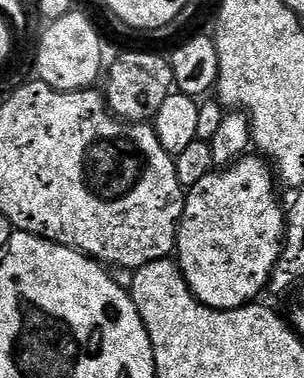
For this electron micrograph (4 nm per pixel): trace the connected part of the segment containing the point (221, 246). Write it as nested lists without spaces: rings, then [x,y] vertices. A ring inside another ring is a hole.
[[[249,155],[235,161],[234,164],[214,171],[206,175],[199,183],[194,183],[192,189],[187,190],[184,198],[184,213],[180,216],[180,228],[176,231],[176,247],[174,250],[175,260],[178,262],[182,275],[190,287],[190,291],[206,307],[211,309],[241,309],[243,305],[253,304],[256,297],[265,288],[269,288],[272,280],[272,272],[276,269],[276,264],[280,262],[280,252],[284,249],[284,234],[286,232],[286,209],[280,206],[280,201],[276,198],[278,181],[274,176],[274,170],[269,162],[258,155]]]

